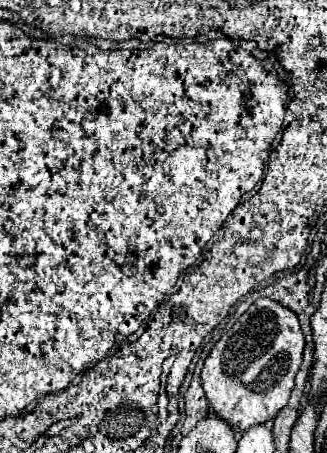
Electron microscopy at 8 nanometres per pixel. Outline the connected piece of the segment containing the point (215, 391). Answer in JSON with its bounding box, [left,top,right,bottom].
[200,298,304,434]

